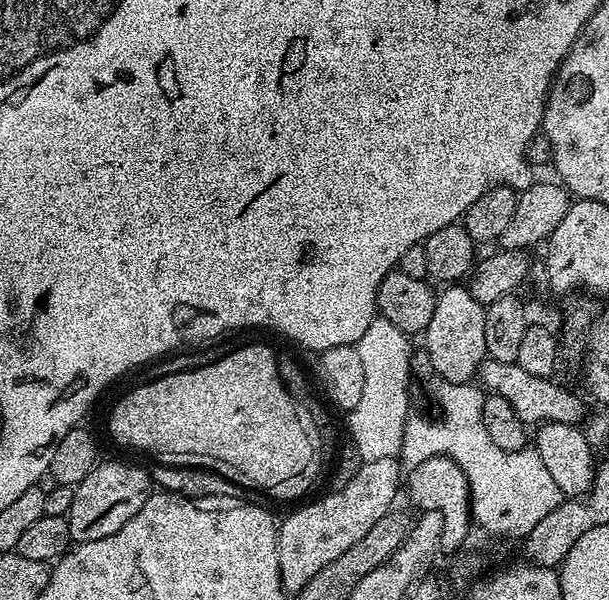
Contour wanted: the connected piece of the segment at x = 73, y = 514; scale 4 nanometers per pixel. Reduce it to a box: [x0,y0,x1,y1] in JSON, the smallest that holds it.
[68,461,154,542]

